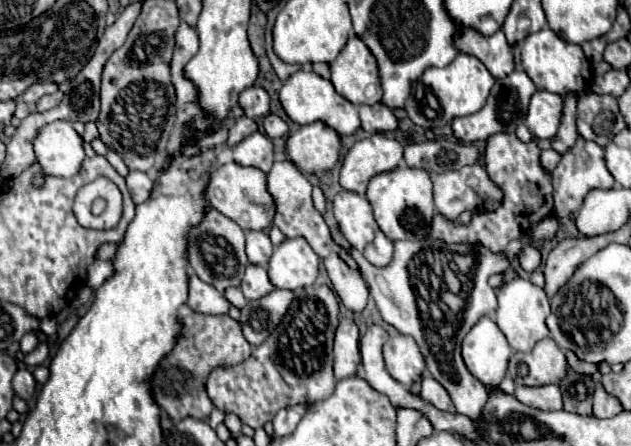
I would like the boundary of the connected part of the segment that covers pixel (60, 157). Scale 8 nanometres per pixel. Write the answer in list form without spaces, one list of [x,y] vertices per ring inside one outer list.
[[[53,121],[39,129],[35,155],[43,171],[57,177],[75,177],[85,159],[83,139],[69,121]]]

